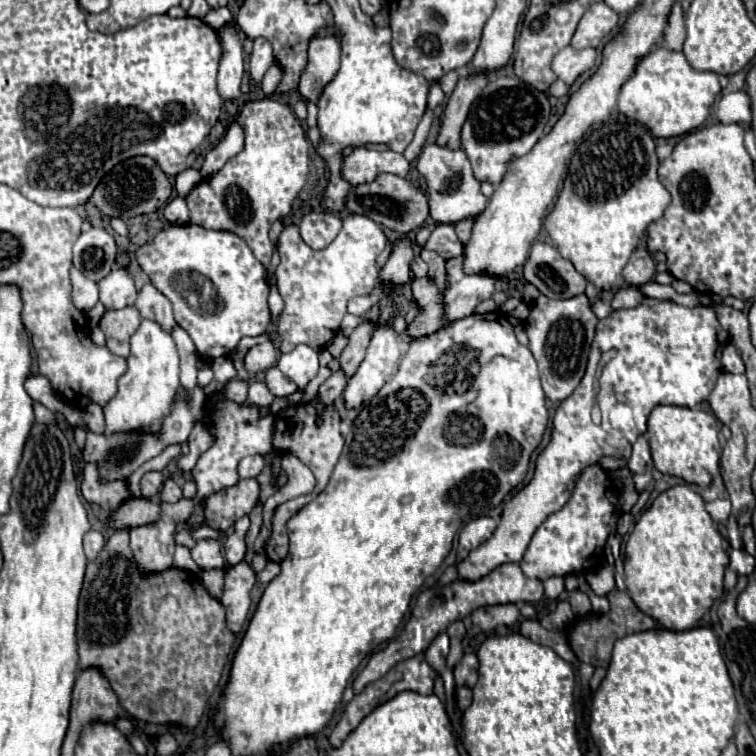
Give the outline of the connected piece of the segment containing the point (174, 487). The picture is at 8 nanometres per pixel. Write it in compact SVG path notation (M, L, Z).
M168 478L168 480L164 480L164 486L162 486L162 492L160 492L160 500L162 502L178 502L182 498L182 490L180 490L180 486L172 480L172 478Z

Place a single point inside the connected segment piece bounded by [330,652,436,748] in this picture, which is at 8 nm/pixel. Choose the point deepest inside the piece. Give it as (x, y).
(415, 674)

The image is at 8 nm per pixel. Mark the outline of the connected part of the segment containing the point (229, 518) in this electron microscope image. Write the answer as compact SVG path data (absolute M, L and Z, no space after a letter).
M248 478L234 484L234 488L224 488L222 492L208 496L204 504L206 526L218 532L226 532L236 520L250 514L258 500L258 494L260 484L256 482L256 478Z

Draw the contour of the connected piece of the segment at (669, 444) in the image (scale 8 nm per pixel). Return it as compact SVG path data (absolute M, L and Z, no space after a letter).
M656 406L648 416L648 440L656 470L678 476L688 484L708 486L712 476L718 474L718 462L722 454L718 442L720 428L720 420L710 411L690 410L682 406Z

